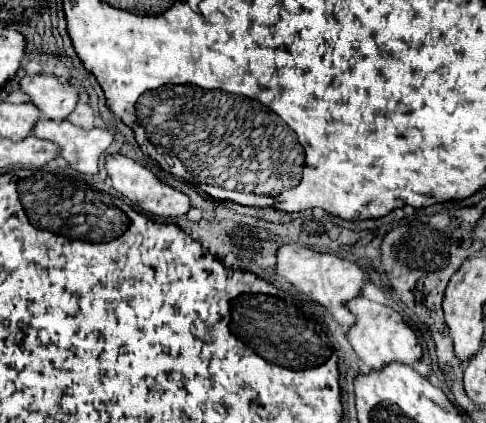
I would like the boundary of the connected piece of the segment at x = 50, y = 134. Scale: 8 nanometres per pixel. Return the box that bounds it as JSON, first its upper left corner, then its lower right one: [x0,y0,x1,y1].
[32,120,114,174]

